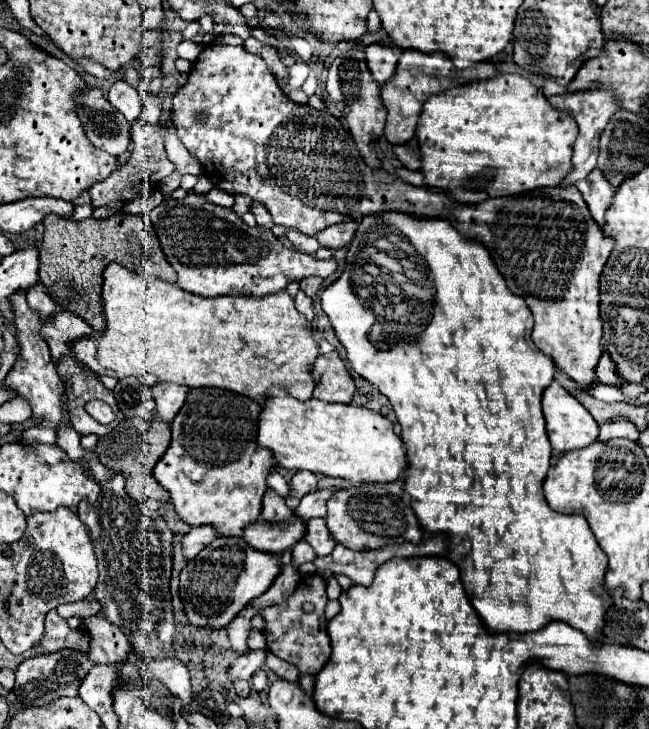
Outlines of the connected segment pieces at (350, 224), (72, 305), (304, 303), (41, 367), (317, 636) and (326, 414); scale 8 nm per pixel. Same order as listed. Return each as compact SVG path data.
M342 221L338 225L330 225L330 229L322 229L316 233L316 239L322 247L328 249L342 249L344 245L350 243L356 231L356 221Z
M116 213L102 221L92 217L72 221L58 215L46 215L42 223L44 239L40 243L40 281L46 285L58 307L78 313L84 321L88 321L88 325L92 325L92 329L102 331L102 271L112 261L122 265L122 257L134 257L134 249L138 249L138 237L142 237L142 229L150 229L150 225L142 225L138 215L126 213Z
M298 291L298 295L294 297L294 301L296 301L296 309L298 309L298 313L302 313L308 321L312 321L312 319L314 319L312 299L310 299L310 297L306 297L302 291Z
M14 293L14 297L10 297L10 305L14 309L14 331L16 331L16 341L20 347L20 353L16 357L16 363L12 367L12 371L6 375L4 387L10 389L16 397L22 397L30 403L32 407L32 421L36 421L36 427L44 427L44 429L60 429L60 423L64 421L64 409L62 409L62 401L66 397L66 383L62 381L56 363L52 361L50 349L46 345L46 341L40 337L40 315L36 315L36 311L28 305L26 301L26 293Z
M308 575L302 577L296 591L282 605L272 605L260 611L260 615L268 623L264 635L268 639L270 651L276 657L296 665L304 675L318 675L320 669L330 659L330 639L326 633L326 617L324 617L326 603L328 603L326 579L322 575Z
M270 389L268 393L268 401L264 405L264 411L258 423L258 445L270 449L274 453L276 463L286 469L294 469L294 471L308 469L316 475L340 477L354 485L392 483L408 469L408 457L406 457L402 439L394 433L392 421L388 421L380 413L374 413L366 407L356 407L356 405L324 403L314 397L308 401L296 401L282 389Z

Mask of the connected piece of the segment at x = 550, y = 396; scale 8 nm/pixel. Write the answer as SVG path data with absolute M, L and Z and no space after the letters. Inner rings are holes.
M554 381L544 391L544 395L542 395L542 411L544 411L544 419L546 419L548 439L550 439L550 443L552 443L552 447L556 451L560 451L560 453L574 451L574 449L588 447L590 443L596 441L596 437L598 437L598 423L560 383Z

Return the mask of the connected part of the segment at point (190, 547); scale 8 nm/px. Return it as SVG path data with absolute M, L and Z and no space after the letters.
M198 525L192 527L190 533L186 533L182 545L184 545L184 555L186 559L196 557L206 545L210 545L210 541L218 539L218 531L214 531L214 525Z

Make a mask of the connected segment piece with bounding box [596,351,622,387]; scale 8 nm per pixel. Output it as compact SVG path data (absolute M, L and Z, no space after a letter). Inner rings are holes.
M606 351L602 353L602 357L598 361L596 377L598 377L598 381L602 381L606 385L614 385L614 387L620 387L622 385L622 377L618 377L618 373L614 369L614 363L612 363L612 357Z

